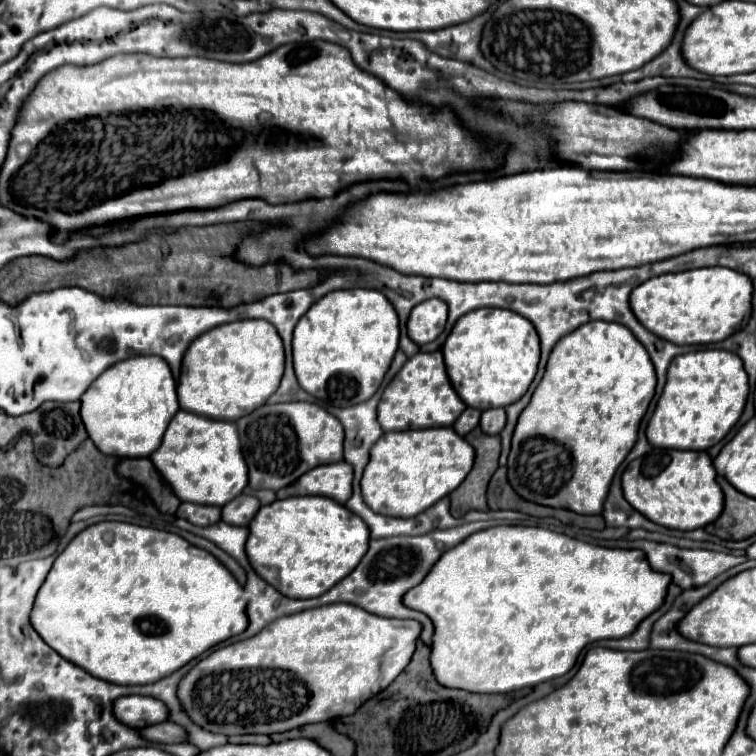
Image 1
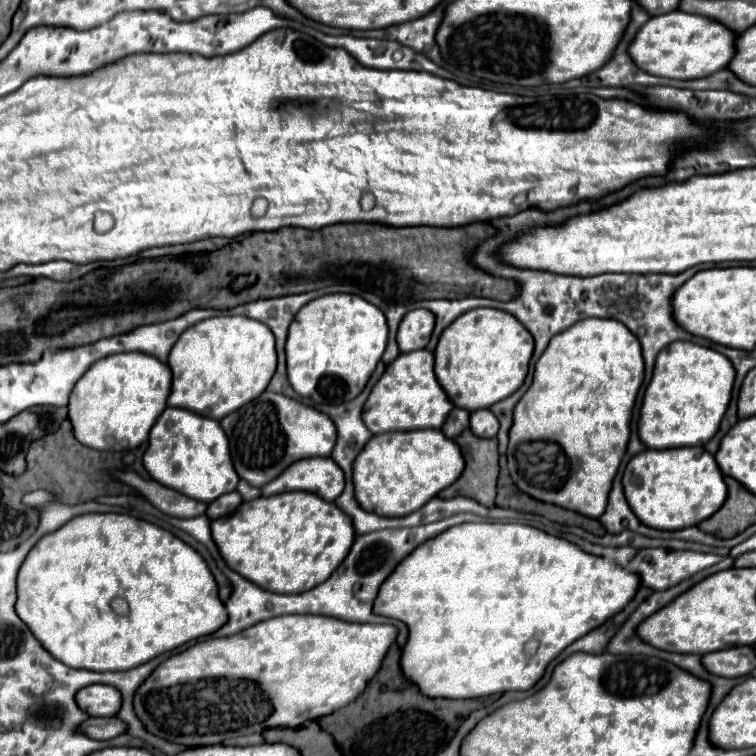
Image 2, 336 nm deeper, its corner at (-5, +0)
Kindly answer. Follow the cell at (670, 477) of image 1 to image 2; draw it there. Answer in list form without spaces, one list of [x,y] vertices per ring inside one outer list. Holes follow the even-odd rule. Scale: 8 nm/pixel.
[[[678,447],[678,449],[664,449],[664,451],[644,449],[642,453],[634,455],[626,465],[622,487],[634,515],[644,525],[662,529],[662,531],[676,531],[676,529],[698,525],[700,521],[708,519],[708,515],[714,515],[726,499],[726,483],[724,483],[722,471],[716,465],[714,457],[704,447]]]

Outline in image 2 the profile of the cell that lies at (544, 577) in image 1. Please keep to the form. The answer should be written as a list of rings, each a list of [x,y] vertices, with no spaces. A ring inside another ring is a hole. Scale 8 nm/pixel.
[[[482,521],[482,523],[464,523],[464,525],[450,527],[448,531],[442,531],[440,535],[436,535],[436,539],[424,541],[416,551],[412,551],[412,555],[408,555],[408,559],[404,559],[404,563],[398,563],[396,571],[384,581],[384,587],[378,591],[378,595],[374,599],[372,611],[376,611],[376,615],[400,619],[408,625],[408,643],[402,649],[400,667],[402,667],[404,677],[408,681],[416,683],[416,687],[420,687],[422,695],[450,697],[450,699],[472,699],[472,697],[504,693],[504,691],[528,691],[544,675],[546,665],[556,655],[560,655],[570,643],[574,643],[588,631],[600,627],[608,617],[622,611],[626,607],[626,603],[634,597],[638,587],[640,587],[640,581],[636,579],[636,575],[632,575],[628,571],[620,571],[618,565],[614,565],[606,559],[598,559],[594,555],[584,553],[580,547],[576,547],[574,543],[570,543],[566,539],[548,535],[530,525]],[[528,641],[534,641],[536,647],[526,647]]]

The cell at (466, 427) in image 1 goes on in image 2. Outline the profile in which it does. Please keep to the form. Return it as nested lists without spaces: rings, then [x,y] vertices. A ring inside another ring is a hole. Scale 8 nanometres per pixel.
[[[454,407],[454,409],[448,413],[446,423],[442,425],[442,433],[444,433],[448,439],[458,437],[464,429],[468,429],[468,417],[470,417],[468,411]]]

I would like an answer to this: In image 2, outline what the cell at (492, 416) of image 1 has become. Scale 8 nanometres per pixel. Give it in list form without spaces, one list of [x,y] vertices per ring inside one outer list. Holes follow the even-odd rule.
[[[478,409],[470,413],[470,429],[476,437],[496,437],[498,419],[490,409]]]

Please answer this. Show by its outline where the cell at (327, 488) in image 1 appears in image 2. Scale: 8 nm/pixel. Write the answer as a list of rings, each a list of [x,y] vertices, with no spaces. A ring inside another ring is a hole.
[[[316,457],[316,459],[300,459],[300,463],[292,463],[288,471],[282,471],[272,483],[266,483],[260,491],[264,497],[284,493],[284,491],[310,491],[320,495],[326,501],[334,501],[344,489],[344,473],[330,457]]]

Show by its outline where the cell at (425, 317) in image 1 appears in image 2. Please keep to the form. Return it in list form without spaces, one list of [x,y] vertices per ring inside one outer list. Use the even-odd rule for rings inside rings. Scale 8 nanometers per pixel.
[[[428,309],[408,311],[402,317],[400,327],[398,327],[398,335],[396,335],[400,353],[424,349],[428,345],[428,341],[430,341],[434,321],[436,321],[436,317]]]

